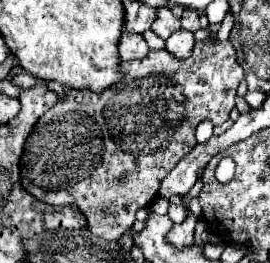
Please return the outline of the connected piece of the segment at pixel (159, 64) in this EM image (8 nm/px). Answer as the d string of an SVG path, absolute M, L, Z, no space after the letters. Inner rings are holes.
M230 41L196 43L194 53L186 61L178 61L166 49L162 49L162 51L150 51L144 59L134 59L130 63L122 63L120 71L122 71L122 79L118 83L114 83L112 87L100 91L100 93L94 93L94 91L88 91L88 89L82 89L82 91L64 89L60 93L60 101L52 109L48 109L46 115L42 115L38 119L38 123L34 125L34 129L30 131L30 135L28 135L26 143L24 143L22 157L20 157L20 181L22 181L22 187L26 189L26 193L30 193L32 197L36 197L38 201L44 201L48 205L72 205L72 207L76 207L84 215L88 229L94 235L98 235L98 237L102 237L106 241L118 241L130 229L130 225L134 223L136 211L142 209L142 207L150 207L154 203L154 199L156 199L156 195L160 191L160 183L166 177L166 173L170 173L170 169L174 169L174 165L182 157L186 157L186 153L190 153L190 149L196 147L194 133L196 133L196 125L200 121L208 119L214 125L220 125L220 123L228 121L230 111L234 109L236 89L238 89L240 81L244 79L242 67L236 61L236 51L234 51L234 47L232 47Z

